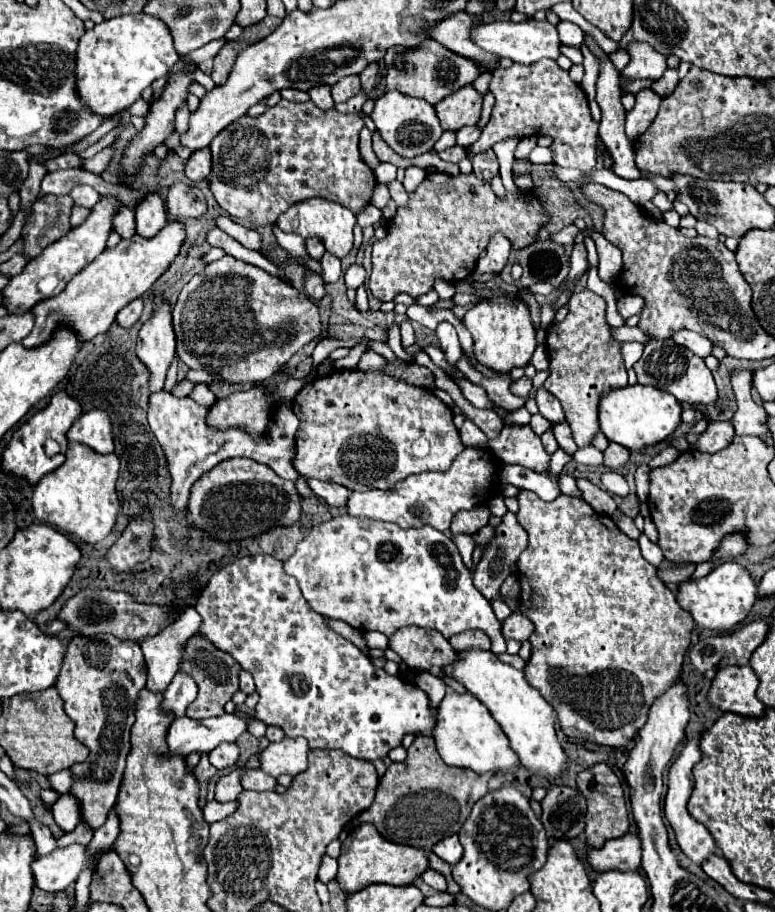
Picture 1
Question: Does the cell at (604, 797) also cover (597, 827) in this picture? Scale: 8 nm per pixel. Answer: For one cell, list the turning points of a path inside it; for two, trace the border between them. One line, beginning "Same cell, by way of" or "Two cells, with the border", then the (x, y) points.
Same cell, by way of (602, 827)

